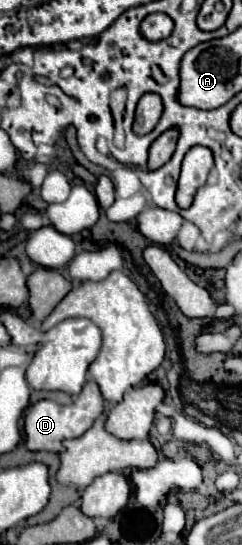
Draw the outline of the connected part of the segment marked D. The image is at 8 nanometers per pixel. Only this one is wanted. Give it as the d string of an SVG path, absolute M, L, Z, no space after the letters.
M87 381L83 391L79 393L77 401L71 405L57 405L53 401L37 401L25 411L23 419L23 431L25 431L25 449L29 451L50 451L53 453L63 453L63 441L67 439L77 439L83 435L93 421L103 413L103 395L99 391L99 385L95 381Z

